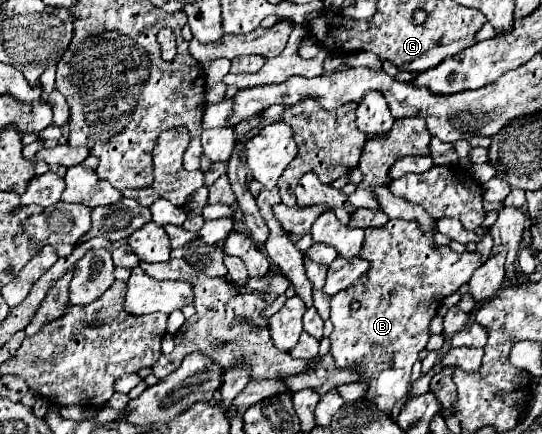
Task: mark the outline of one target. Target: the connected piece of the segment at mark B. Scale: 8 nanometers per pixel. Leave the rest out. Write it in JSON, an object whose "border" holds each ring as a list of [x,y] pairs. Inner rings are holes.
{"border":[[[389,219],[381,229],[375,229],[375,227],[365,229],[363,251],[359,257],[371,263],[371,271],[367,271],[367,275],[359,283],[333,295],[331,299],[333,333],[329,335],[329,341],[331,341],[329,353],[335,359],[337,367],[357,371],[363,377],[361,383],[369,385],[365,399],[373,401],[379,411],[389,415],[393,405],[409,391],[411,367],[417,361],[419,351],[425,349],[425,343],[429,339],[427,327],[431,317],[435,315],[435,309],[439,307],[443,297],[455,293],[459,285],[471,279],[473,271],[481,265],[481,257],[479,253],[469,253],[469,251],[455,253],[449,247],[433,249],[433,235],[421,235],[415,223],[403,223],[397,219]],[[353,299],[359,301],[361,305],[359,309],[349,307]]]}

